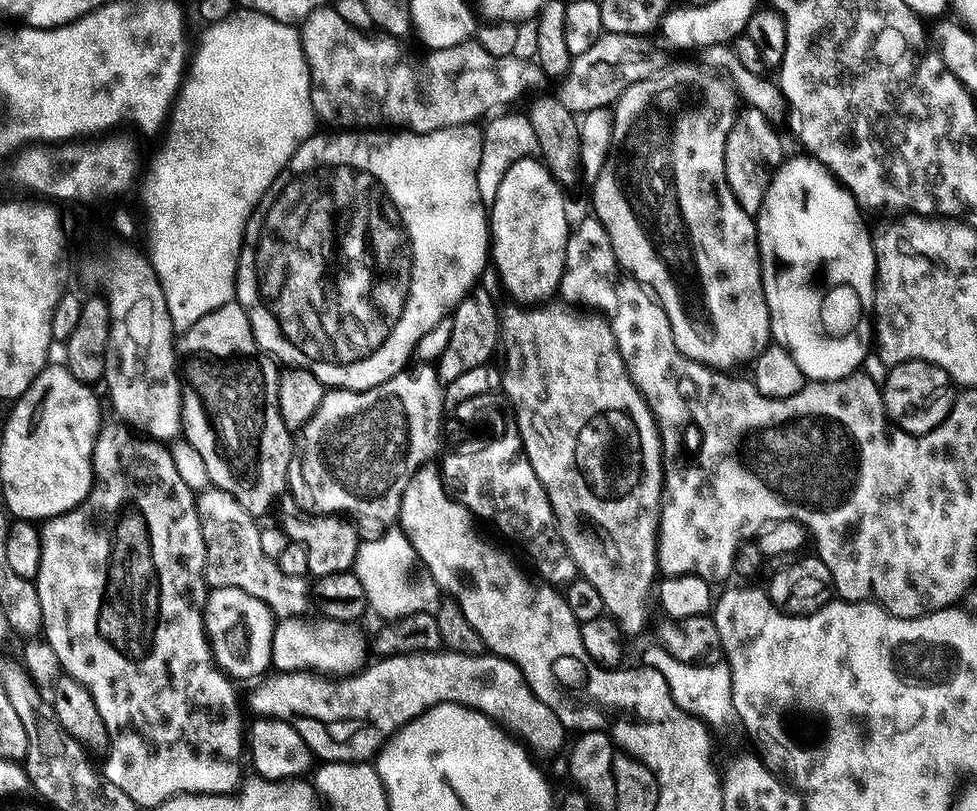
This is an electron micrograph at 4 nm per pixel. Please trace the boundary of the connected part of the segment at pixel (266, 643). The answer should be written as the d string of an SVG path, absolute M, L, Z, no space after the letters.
M212 588L207 593L202 611L204 631L213 657L229 677L237 681L248 680L251 676L263 677L269 671L274 617L262 601L237 588Z

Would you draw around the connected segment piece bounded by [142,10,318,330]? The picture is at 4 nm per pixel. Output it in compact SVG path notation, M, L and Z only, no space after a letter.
M236 10L222 22L209 24L203 29L200 45L196 48L196 57L191 57L190 67L183 77L181 87L173 99L168 116L166 136L159 148L146 176L142 188L142 202L148 218L148 226L152 234L152 252L150 259L162 286L166 306L170 310L170 318L177 329L183 330L194 326L198 318L213 312L218 306L231 303L235 297L237 266L240 262L240 250L244 242L245 226L252 212L266 190L273 184L274 178L288 165L290 158L298 146L306 141L316 131L318 117L312 105L312 75L308 72L308 63L300 45L300 33L291 24L270 18L261 12L251 10Z

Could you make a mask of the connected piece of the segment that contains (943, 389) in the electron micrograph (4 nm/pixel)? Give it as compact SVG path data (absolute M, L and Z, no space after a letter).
M907 360L893 364L888 369L888 377L882 385L884 411L891 423L904 432L920 436L934 430L950 414L954 399L954 381L938 366L925 360Z

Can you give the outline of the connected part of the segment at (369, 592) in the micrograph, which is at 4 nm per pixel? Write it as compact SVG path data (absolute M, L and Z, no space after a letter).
M392 526L381 531L384 533L377 540L365 539L356 551L354 571L359 591L384 622L401 620L410 614L435 613L442 598L442 591L430 570L418 563L417 545L413 541L411 544L407 534L398 529Z

